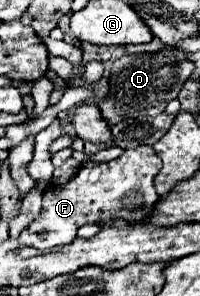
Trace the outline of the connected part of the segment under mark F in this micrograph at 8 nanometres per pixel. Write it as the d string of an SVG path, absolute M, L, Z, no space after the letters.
M152 147L126 149L118 159L106 163L86 161L72 181L50 187L44 193L42 213L20 233L18 241L38 251L46 251L56 245L70 243L76 237L78 227L86 223L98 223L110 217L122 217L130 223L142 221L160 199L152 183L158 167L162 167L162 161Z

